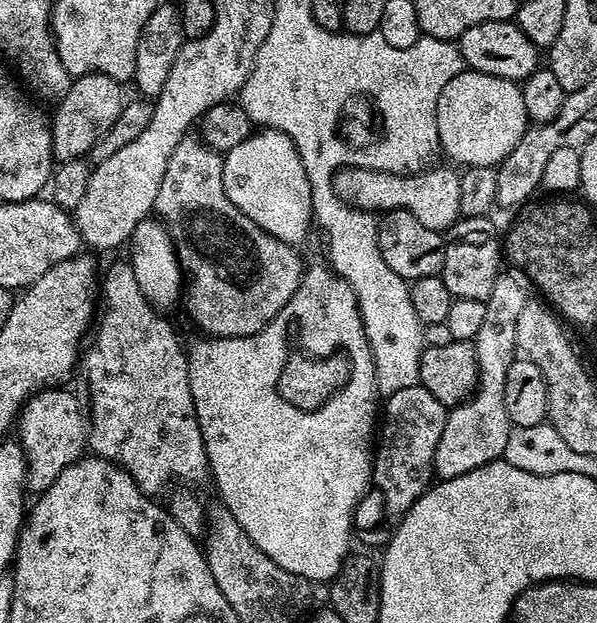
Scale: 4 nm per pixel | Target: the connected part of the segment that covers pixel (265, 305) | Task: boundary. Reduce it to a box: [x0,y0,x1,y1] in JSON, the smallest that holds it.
[153,135,303,337]

